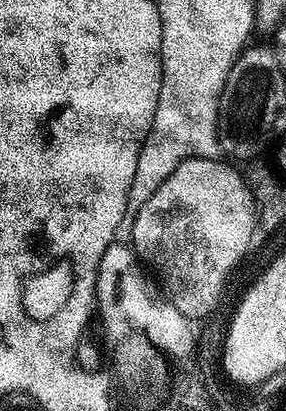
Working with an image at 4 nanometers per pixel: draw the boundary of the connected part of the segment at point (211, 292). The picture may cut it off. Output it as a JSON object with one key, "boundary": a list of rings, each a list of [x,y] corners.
{"boundary":[[[198,156],[185,160],[141,204],[136,218],[133,220],[131,248],[136,252],[140,263],[155,277],[160,291],[166,300],[174,304],[180,314],[192,322],[198,322],[221,300],[221,291],[225,288],[225,279],[229,271],[240,262],[253,240],[255,232],[255,209],[249,187],[245,185],[245,177],[240,171],[232,168],[232,163],[224,159],[204,160]]]}

